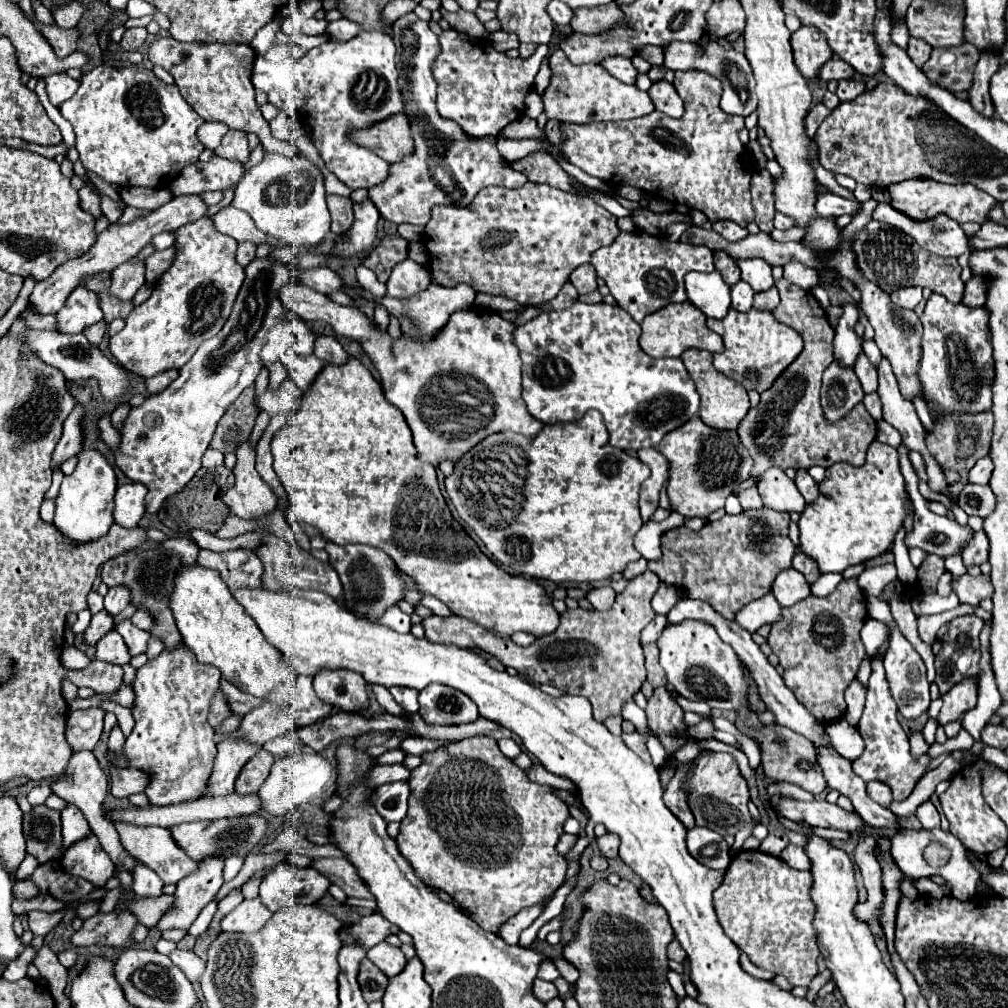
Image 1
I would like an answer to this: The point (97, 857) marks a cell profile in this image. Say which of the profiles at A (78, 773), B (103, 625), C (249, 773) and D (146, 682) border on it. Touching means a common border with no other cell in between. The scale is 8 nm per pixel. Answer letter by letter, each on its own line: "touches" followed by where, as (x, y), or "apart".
A: touches (103, 847)
B: apart
C: apart
D: apart

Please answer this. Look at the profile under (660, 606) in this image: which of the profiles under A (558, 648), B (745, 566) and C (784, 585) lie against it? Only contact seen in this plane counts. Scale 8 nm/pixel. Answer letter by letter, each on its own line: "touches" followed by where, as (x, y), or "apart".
A: touches (652, 597)
B: touches (668, 583)
C: apart

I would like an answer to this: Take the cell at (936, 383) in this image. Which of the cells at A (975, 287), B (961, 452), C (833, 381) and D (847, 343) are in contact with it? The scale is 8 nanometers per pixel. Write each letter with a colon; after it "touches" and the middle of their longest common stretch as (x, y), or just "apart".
A: touches (971, 306)
B: touches (962, 413)
C: apart
D: apart

